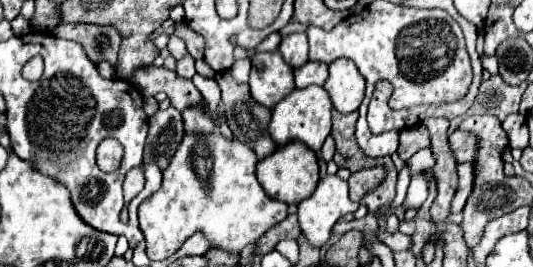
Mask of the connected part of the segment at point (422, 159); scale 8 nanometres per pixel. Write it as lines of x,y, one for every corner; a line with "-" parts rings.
424,148
415,153
406,163
410,175
413,176
415,172
432,169
435,165
435,159
430,149

